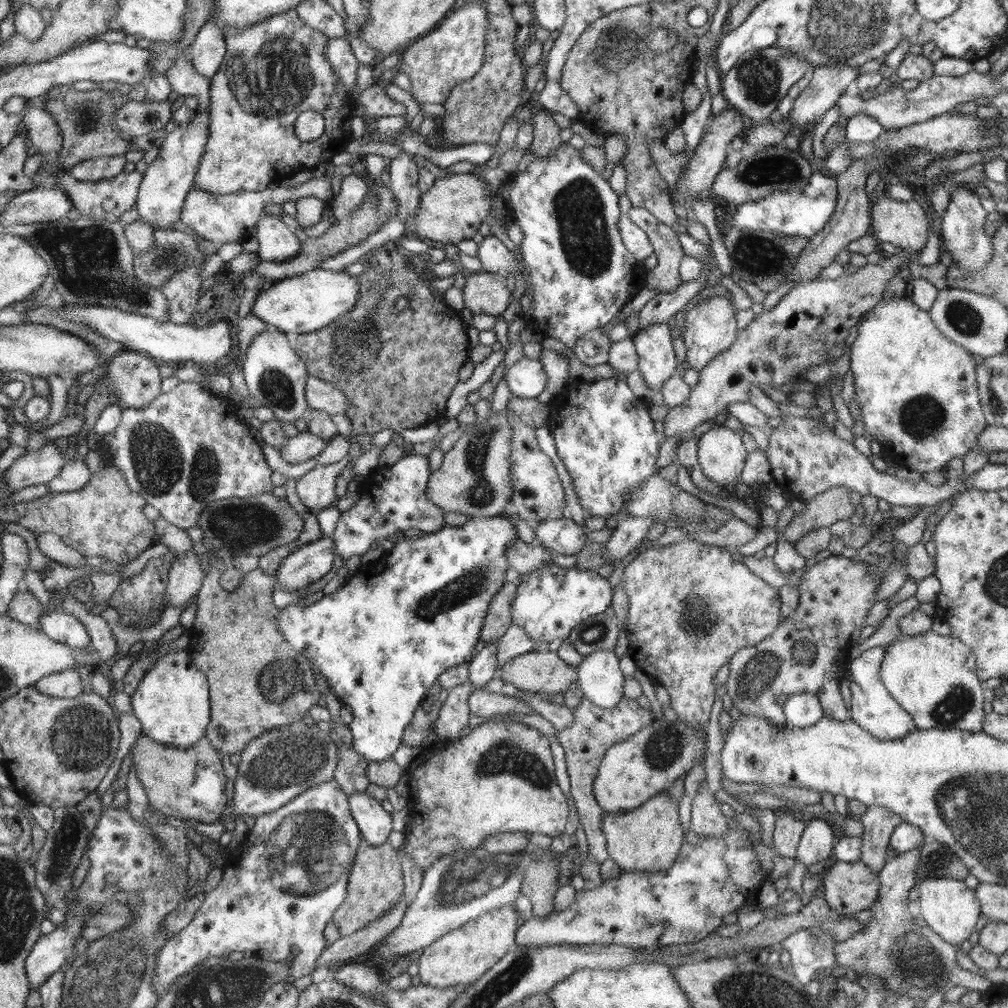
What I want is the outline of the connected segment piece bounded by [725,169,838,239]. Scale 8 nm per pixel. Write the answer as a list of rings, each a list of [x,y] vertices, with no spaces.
[[[815,170],[802,190],[794,192],[772,192],[760,200],[739,204],[732,219],[727,220],[725,230],[732,226],[738,230],[764,230],[788,236],[803,236],[810,239],[818,234],[831,220],[838,202],[838,187],[835,176]]]

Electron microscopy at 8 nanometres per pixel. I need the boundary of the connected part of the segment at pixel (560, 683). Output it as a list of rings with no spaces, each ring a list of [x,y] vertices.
[[[555,648],[537,649],[516,656],[497,670],[497,678],[531,693],[565,693],[576,680],[576,667],[566,664]]]

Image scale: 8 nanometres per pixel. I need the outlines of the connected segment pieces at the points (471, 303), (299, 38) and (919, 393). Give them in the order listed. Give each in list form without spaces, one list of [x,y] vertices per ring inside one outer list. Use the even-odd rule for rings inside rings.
[[[484,270],[468,273],[462,289],[464,306],[473,314],[502,314],[512,300],[508,281]]]
[[[295,9],[288,10],[272,18],[268,18],[259,24],[253,25],[246,29],[222,29],[225,40],[226,52],[224,60],[218,68],[218,72],[214,74],[214,77],[210,78],[210,110],[209,114],[209,126],[208,126],[208,140],[205,146],[204,154],[202,155],[201,162],[199,163],[199,170],[194,177],[193,188],[196,190],[204,190],[204,192],[210,192],[210,194],[234,194],[240,191],[248,192],[260,192],[267,188],[268,183],[279,182],[288,177],[294,177],[297,173],[303,171],[314,171],[320,164],[331,162],[333,156],[344,150],[348,145],[347,138],[351,136],[350,122],[353,116],[353,112],[348,106],[351,101],[351,96],[348,90],[344,88],[344,84],[340,82],[340,78],[335,75],[335,70],[332,68],[330,62],[324,57],[324,51],[326,51],[326,43],[328,39],[324,34],[314,30],[310,26],[307,26],[297,16]],[[312,110],[322,114],[325,120],[325,129],[322,135],[316,140],[301,141],[294,132],[294,122],[298,118],[299,114]]]
[[[910,297],[892,298],[892,300],[883,299],[860,318],[860,322],[858,322],[858,335],[850,350],[850,361],[850,369],[854,373],[855,394],[858,395],[858,403],[860,403],[859,406],[862,409],[861,415],[865,423],[865,429],[880,443],[882,454],[893,457],[896,464],[904,467],[913,467],[921,471],[942,471],[946,463],[952,460],[952,458],[964,457],[967,452],[972,451],[977,446],[980,434],[988,426],[985,422],[980,403],[977,384],[978,364],[976,364],[972,353],[969,353],[963,346],[952,342],[948,337],[942,335],[940,329],[932,321],[928,311],[916,306]]]

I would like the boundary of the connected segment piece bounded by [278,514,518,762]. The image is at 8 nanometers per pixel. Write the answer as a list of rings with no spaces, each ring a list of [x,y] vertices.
[[[503,514],[496,517],[476,517],[462,524],[462,526],[444,525],[442,526],[442,528],[436,530],[435,532],[428,532],[428,534],[422,537],[407,538],[405,540],[400,539],[398,542],[394,542],[394,547],[388,545],[388,550],[384,555],[384,560],[382,563],[376,563],[374,564],[374,566],[370,566],[370,568],[366,569],[361,567],[357,568],[357,571],[355,573],[350,574],[347,583],[342,588],[340,588],[340,590],[337,590],[331,594],[324,595],[322,600],[318,600],[311,605],[302,604],[298,601],[294,601],[294,603],[288,604],[287,607],[279,609],[278,628],[280,628],[280,632],[284,634],[284,638],[290,644],[290,647],[292,649],[295,649],[296,652],[298,652],[300,655],[304,656],[304,658],[307,658],[311,666],[314,666],[314,668],[316,668],[316,670],[320,672],[320,676],[322,676],[322,678],[324,678],[324,680],[328,682],[329,691],[333,692],[343,705],[349,706],[350,709],[352,709],[353,721],[350,722],[348,726],[353,736],[353,749],[358,752],[358,754],[360,754],[362,758],[365,758],[369,762],[382,762],[384,760],[392,759],[392,754],[394,754],[394,752],[396,752],[396,749],[402,745],[401,738],[402,734],[404,734],[404,730],[406,730],[406,726],[408,726],[408,724],[412,722],[416,708],[418,708],[422,699],[427,696],[428,689],[431,686],[434,686],[436,680],[438,680],[438,676],[440,676],[442,672],[446,672],[449,668],[455,667],[459,664],[469,663],[470,660],[472,660],[472,652],[474,651],[476,645],[478,646],[478,642],[480,640],[480,633],[482,632],[482,625],[484,625],[484,617],[486,617],[486,613],[488,613],[490,601],[492,601],[494,595],[496,595],[498,590],[500,590],[500,587],[502,587],[502,585],[504,585],[504,582],[506,582],[506,572],[508,568],[510,568],[510,564],[508,564],[508,546],[510,546],[510,543],[512,543],[512,541],[514,541],[516,537],[518,537],[518,533],[515,526]]]

